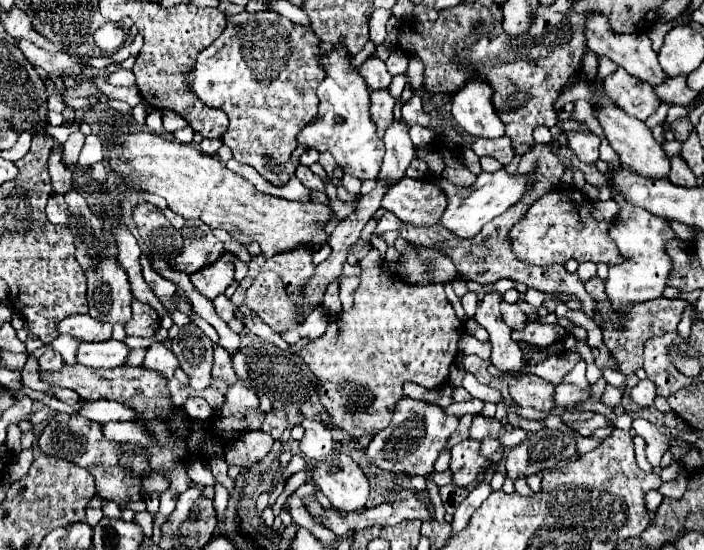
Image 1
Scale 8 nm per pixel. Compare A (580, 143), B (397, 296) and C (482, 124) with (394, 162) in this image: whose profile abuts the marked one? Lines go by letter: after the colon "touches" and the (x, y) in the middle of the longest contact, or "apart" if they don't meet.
A: apart
B: apart
C: apart

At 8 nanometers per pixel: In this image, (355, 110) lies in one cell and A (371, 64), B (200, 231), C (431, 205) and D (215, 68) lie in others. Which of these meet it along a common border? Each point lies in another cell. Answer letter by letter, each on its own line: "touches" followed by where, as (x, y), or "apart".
A: touches (364, 82)
B: apart
C: apart
D: touches (317, 97)

